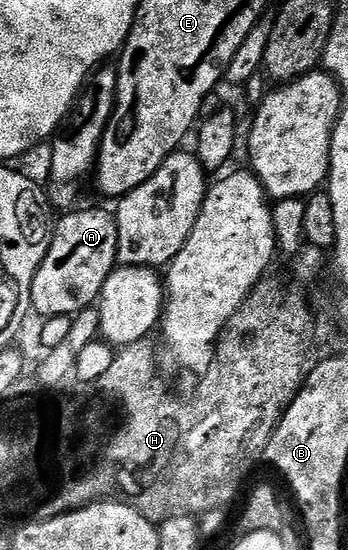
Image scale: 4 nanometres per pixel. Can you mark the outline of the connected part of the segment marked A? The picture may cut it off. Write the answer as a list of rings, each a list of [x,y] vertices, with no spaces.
[[[73,209],[59,216],[52,232],[52,244],[32,282],[32,311],[44,319],[53,319],[67,315],[75,317],[87,307],[93,306],[100,298],[100,290],[106,277],[117,266],[116,250],[120,234],[115,218],[104,211],[84,211]]]

